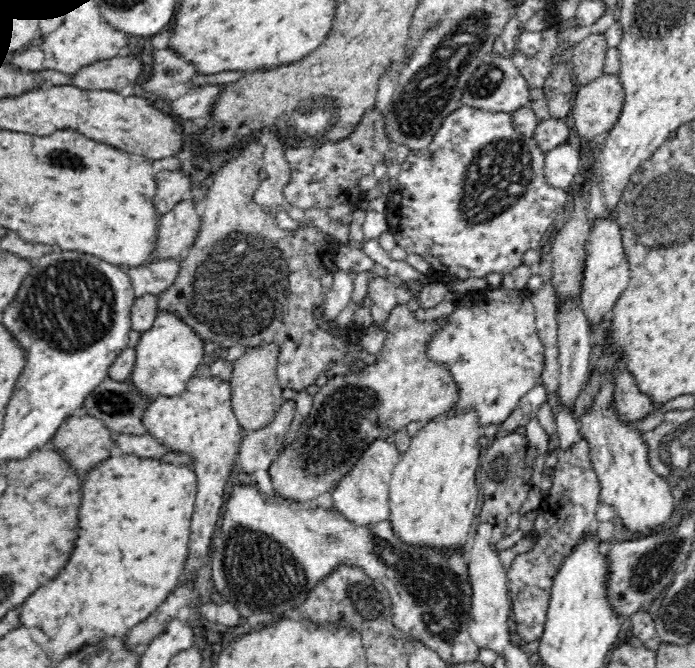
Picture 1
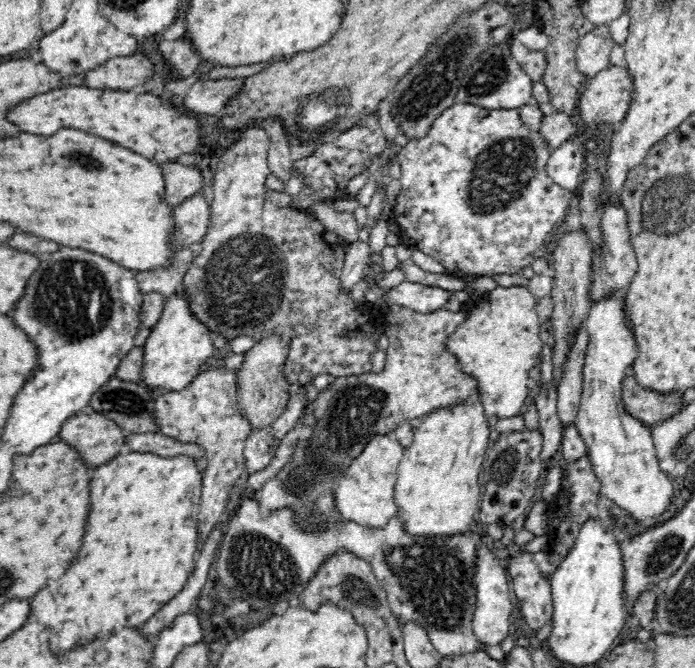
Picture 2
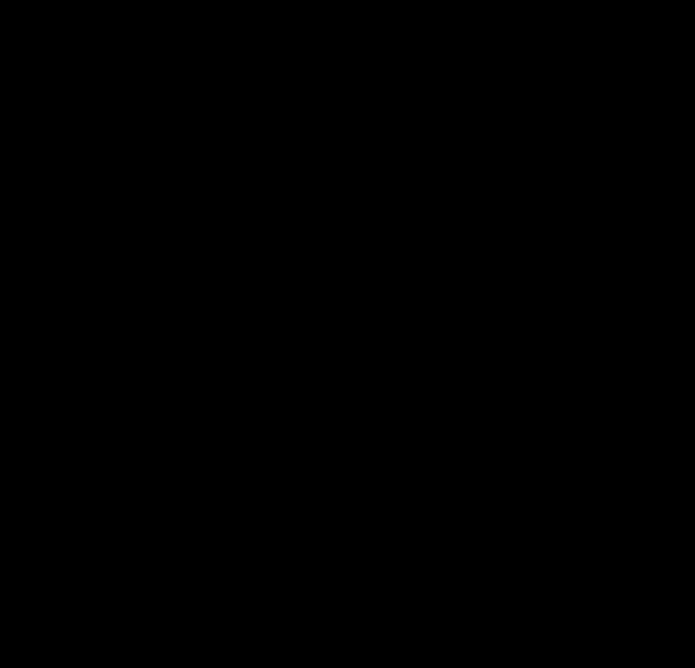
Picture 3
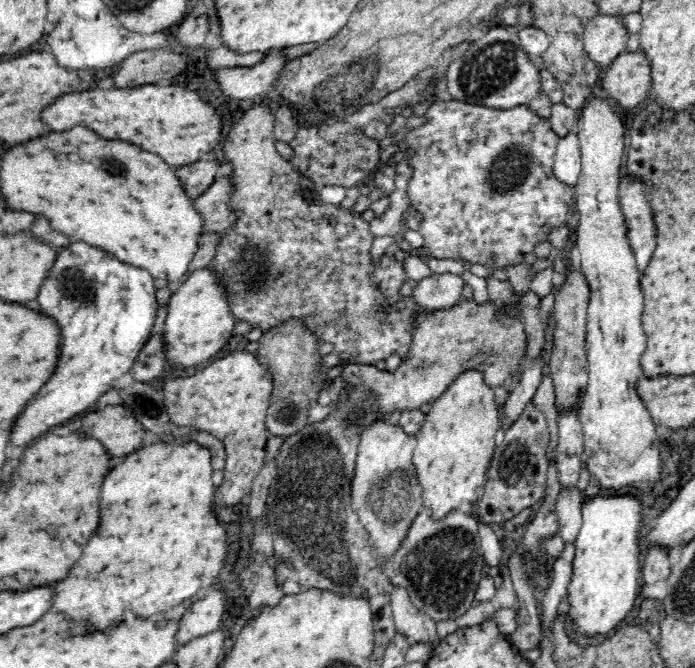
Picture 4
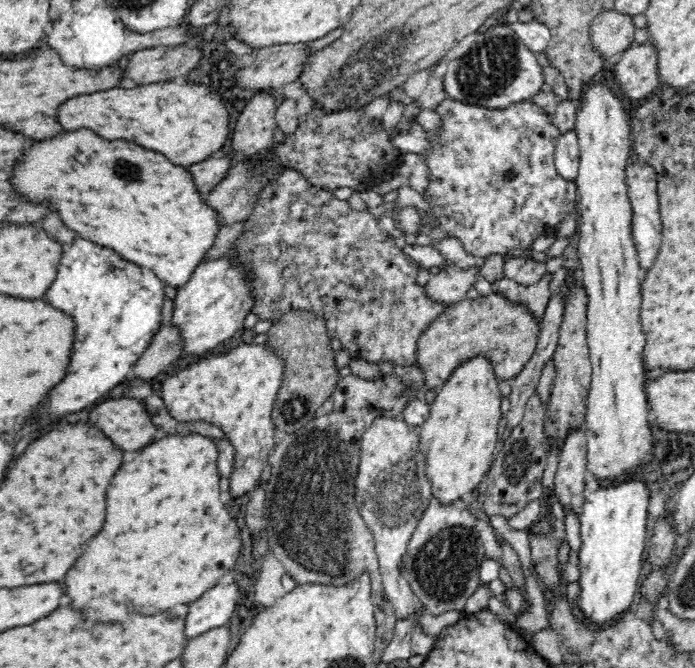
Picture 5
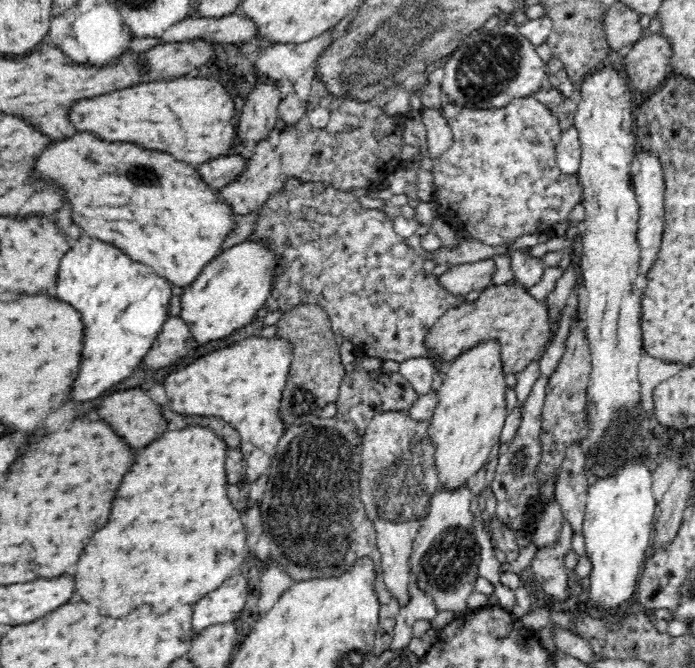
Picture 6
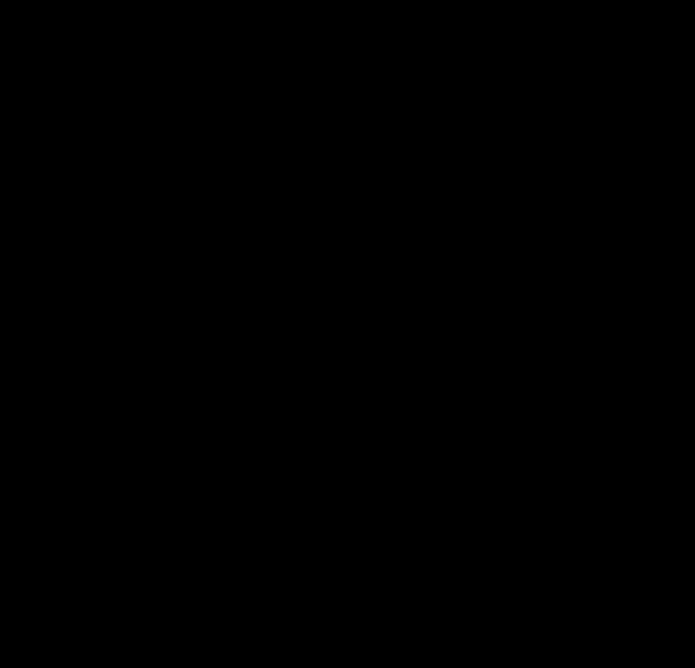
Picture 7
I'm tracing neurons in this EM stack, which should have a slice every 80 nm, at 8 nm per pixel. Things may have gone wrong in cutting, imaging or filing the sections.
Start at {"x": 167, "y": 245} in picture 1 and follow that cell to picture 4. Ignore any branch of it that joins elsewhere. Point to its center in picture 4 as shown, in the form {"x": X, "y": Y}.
{"x": 213, "y": 205}

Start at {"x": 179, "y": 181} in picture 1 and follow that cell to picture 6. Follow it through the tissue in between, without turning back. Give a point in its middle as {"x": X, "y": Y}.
{"x": 220, "y": 172}

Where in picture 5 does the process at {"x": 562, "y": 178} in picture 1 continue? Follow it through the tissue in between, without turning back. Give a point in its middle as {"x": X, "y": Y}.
{"x": 566, "y": 155}

